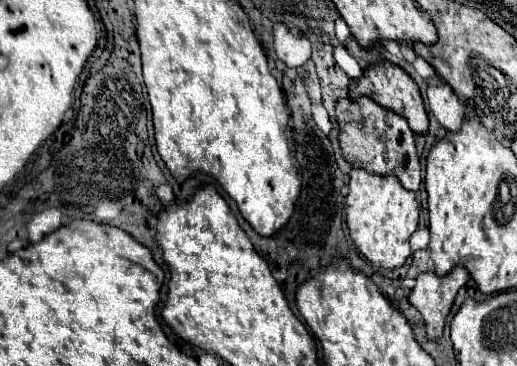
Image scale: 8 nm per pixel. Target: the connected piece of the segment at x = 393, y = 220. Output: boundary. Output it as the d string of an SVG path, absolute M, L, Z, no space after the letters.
M354 167L350 171L348 195L346 195L346 225L358 251L374 265L396 269L412 255L410 235L418 227L420 205L416 195L402 189L396 177L374 175L366 169Z

